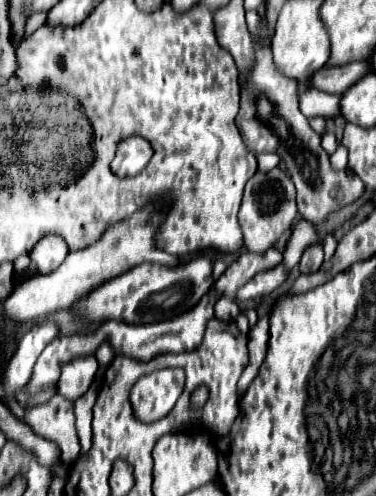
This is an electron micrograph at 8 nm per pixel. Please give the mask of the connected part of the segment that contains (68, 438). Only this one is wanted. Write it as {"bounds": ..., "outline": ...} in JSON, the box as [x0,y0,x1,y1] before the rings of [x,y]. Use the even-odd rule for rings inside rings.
{"bounds":[25,393,81,465],"outline":[[[55,393],[49,401],[34,409],[25,410],[26,422],[43,437],[49,437],[61,445],[63,461],[71,465],[81,451],[81,443],[73,421],[73,403],[63,395]]]}

